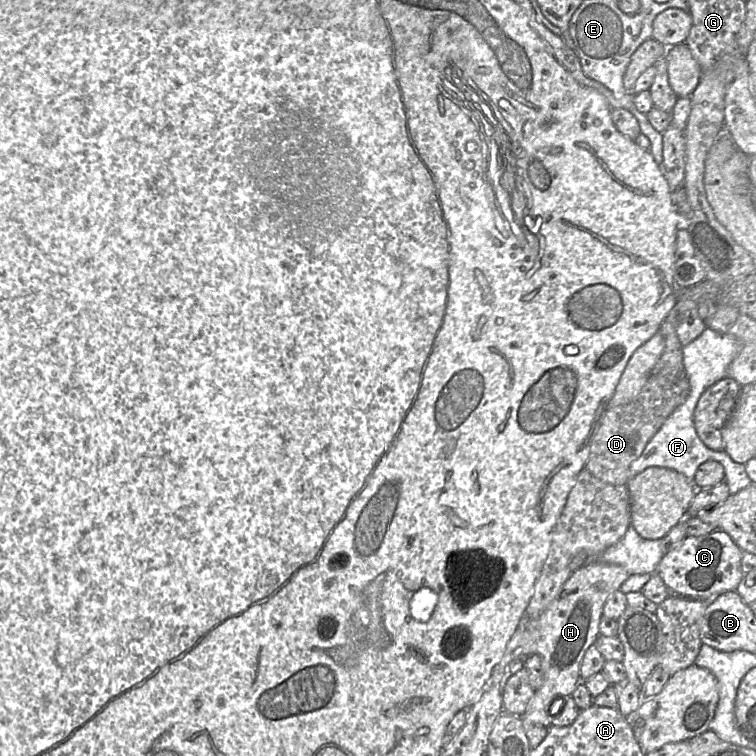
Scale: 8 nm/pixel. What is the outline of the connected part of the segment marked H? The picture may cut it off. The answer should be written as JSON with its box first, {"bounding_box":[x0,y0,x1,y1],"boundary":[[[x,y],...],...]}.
{"bounding_box":[486,563,629,749],"boundary":[[[591,563],[572,572],[558,596],[537,618],[522,618],[501,660],[494,666],[486,687],[501,685],[503,688],[510,676],[508,665],[512,660],[531,655],[540,656],[543,684],[534,692],[521,716],[531,749],[544,740],[551,727],[552,717],[548,714],[550,704],[556,698],[564,699],[571,696],[581,682],[581,662],[587,649],[599,636],[599,623],[604,604],[613,592],[620,589],[628,577],[629,573],[623,567],[603,563]]]}

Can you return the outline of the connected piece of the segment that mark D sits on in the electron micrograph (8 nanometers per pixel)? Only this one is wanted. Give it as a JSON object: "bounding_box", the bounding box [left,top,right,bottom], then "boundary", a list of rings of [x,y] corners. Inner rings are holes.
{"bounding_box":[585,307,690,485],"boundary":[[[673,307],[658,330],[664,338],[665,348],[646,384],[629,403],[608,407],[596,426],[585,468],[604,483],[627,485],[631,463],[640,457],[650,439],[689,395],[690,383],[684,368],[682,345],[676,327],[677,311]]]}

